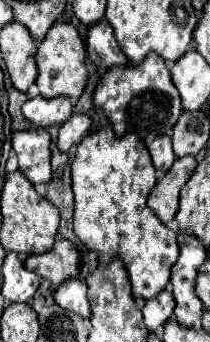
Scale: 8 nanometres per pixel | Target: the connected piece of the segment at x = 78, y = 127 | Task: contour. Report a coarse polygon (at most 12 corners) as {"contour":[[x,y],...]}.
{"contour":[[74,114],[58,132],[60,152],[68,152],[90,130],[88,114]]}

